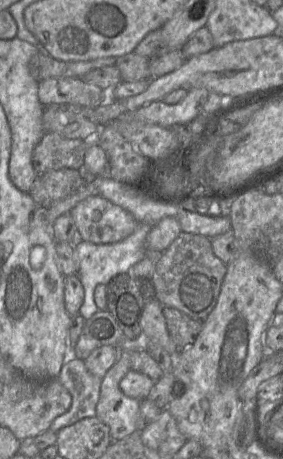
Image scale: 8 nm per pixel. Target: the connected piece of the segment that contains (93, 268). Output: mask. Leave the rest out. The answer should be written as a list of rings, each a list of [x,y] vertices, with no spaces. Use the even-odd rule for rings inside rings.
[[[137,224],[131,235],[113,244],[94,244],[82,240],[73,244],[78,259],[77,276],[84,287],[84,300],[79,310],[79,314],[84,319],[89,319],[98,311],[94,301],[96,286],[99,284],[107,285],[113,277],[127,273],[133,265],[146,257],[145,240],[152,227],[147,224]]]

